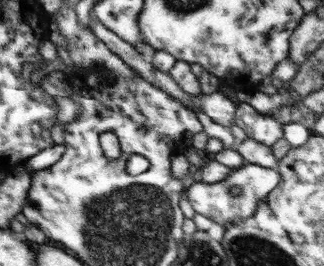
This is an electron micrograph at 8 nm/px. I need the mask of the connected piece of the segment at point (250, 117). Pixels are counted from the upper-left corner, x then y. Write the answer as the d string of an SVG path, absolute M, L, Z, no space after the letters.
M241 103L236 108L234 123L244 129L248 138L272 146L283 137L283 124L269 114L258 112L252 105Z

